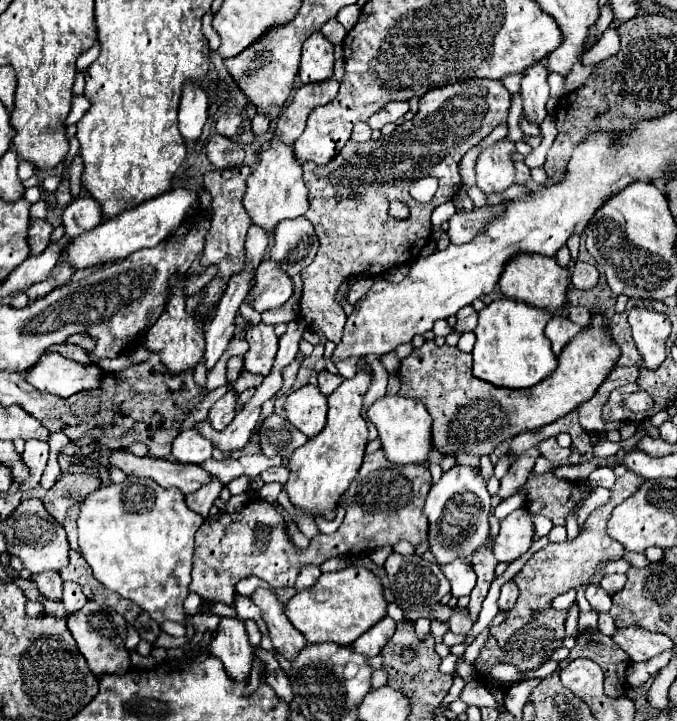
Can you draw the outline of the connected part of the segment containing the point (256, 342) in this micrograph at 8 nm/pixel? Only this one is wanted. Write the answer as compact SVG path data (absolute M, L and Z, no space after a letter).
M256 324L246 330L246 340L250 344L250 350L244 356L244 364L248 372L268 376L274 356L278 352L278 336L274 334L272 324Z

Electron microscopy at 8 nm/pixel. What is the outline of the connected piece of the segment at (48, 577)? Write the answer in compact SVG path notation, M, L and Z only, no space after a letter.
M54 570L34 574L32 580L38 584L40 592L44 592L44 596L50 600L58 600L58 594L62 594L62 578Z

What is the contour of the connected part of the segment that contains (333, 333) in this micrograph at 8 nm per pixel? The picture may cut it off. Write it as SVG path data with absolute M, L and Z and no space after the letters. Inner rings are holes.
M464 80L456 82L444 88L436 88L432 92L426 92L420 98L420 106L416 116L410 122L400 124L392 136L382 138L382 144L378 148L378 154L368 156L368 158L354 158L354 160L344 160L340 154L326 166L316 166L316 164L304 164L302 166L302 176L304 184L308 188L308 198L310 206L316 202L316 212L320 210L320 218L314 218L314 230L320 240L318 254L310 266L300 272L302 282L304 282L304 292L302 292L302 302L300 302L300 318L302 322L314 330L338 344L342 340L342 330L346 324L346 314L344 310L336 304L334 296L338 286L348 280L350 276L380 276L386 270L398 266L398 264L408 264L414 262L422 248L428 242L430 236L430 214L436 206L442 202L448 202L454 198L454 194L460 190L460 174L458 174L458 164L462 156L476 144L480 144L486 134L490 134L498 124L506 124L508 120L508 108L510 108L510 92L504 88L504 84L498 80ZM426 174L432 174L440 180L440 188L434 194L434 198L428 204L416 202L408 194L408 184L414 178L422 178ZM390 200L400 200L412 208L412 218L408 220L394 220L388 216L388 204Z

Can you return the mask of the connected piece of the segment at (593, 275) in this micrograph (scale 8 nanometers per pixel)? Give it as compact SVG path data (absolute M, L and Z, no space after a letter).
M576 262L574 272L572 272L572 284L578 290L586 290L586 288L594 288L598 284L598 268L586 262Z

